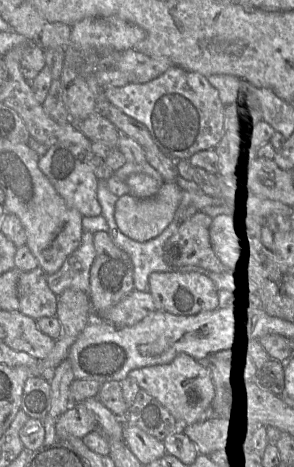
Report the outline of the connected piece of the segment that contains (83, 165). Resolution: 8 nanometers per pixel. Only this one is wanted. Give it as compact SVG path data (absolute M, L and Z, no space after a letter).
M57 143L47 148L46 153L40 157L38 166L69 207L78 211L82 217L101 215L97 198L98 179L83 148L72 143Z

